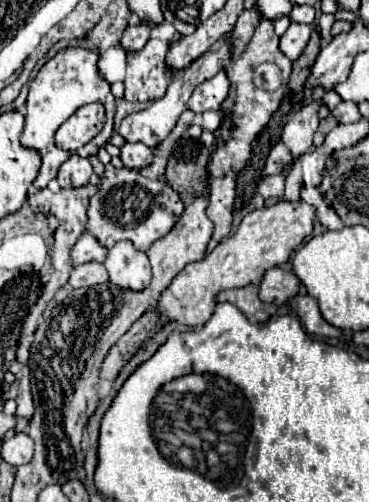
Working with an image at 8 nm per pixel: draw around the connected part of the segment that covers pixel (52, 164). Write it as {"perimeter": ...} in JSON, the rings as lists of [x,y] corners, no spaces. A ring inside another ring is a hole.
{"perimeter":[[[66,48],[62,52],[58,52],[52,60],[48,60],[42,70],[38,72],[38,76],[32,80],[30,84],[30,92],[28,92],[28,102],[26,102],[26,122],[24,122],[24,132],[20,138],[20,144],[24,148],[36,150],[42,158],[42,166],[40,172],[34,180],[36,188],[46,188],[46,184],[58,174],[58,168],[62,166],[62,162],[68,158],[68,152],[56,148],[54,144],[54,136],[56,130],[82,106],[86,104],[94,104],[100,102],[104,104],[106,110],[106,122],[101,132],[94,137],[89,143],[77,150],[77,154],[82,157],[89,157],[97,154],[98,150],[104,146],[113,135],[114,130],[114,96],[110,92],[110,84],[106,80],[102,80],[98,76],[98,52],[96,50],[82,50],[82,48]]]}

